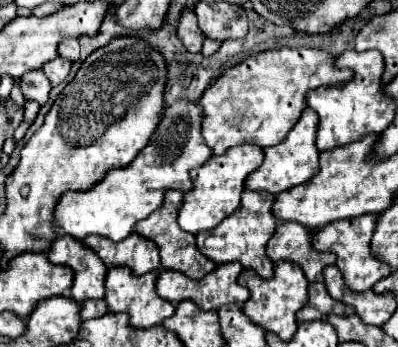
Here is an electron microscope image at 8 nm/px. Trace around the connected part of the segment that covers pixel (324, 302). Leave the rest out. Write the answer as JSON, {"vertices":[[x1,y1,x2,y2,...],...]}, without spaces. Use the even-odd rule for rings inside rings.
{"vertices":[[314,282,314,284,308,286,308,302,306,302,306,306,300,312,296,312,296,322,322,320,330,312,334,312,334,306,338,306,338,302,334,302,328,296,326,286,322,282]]}

